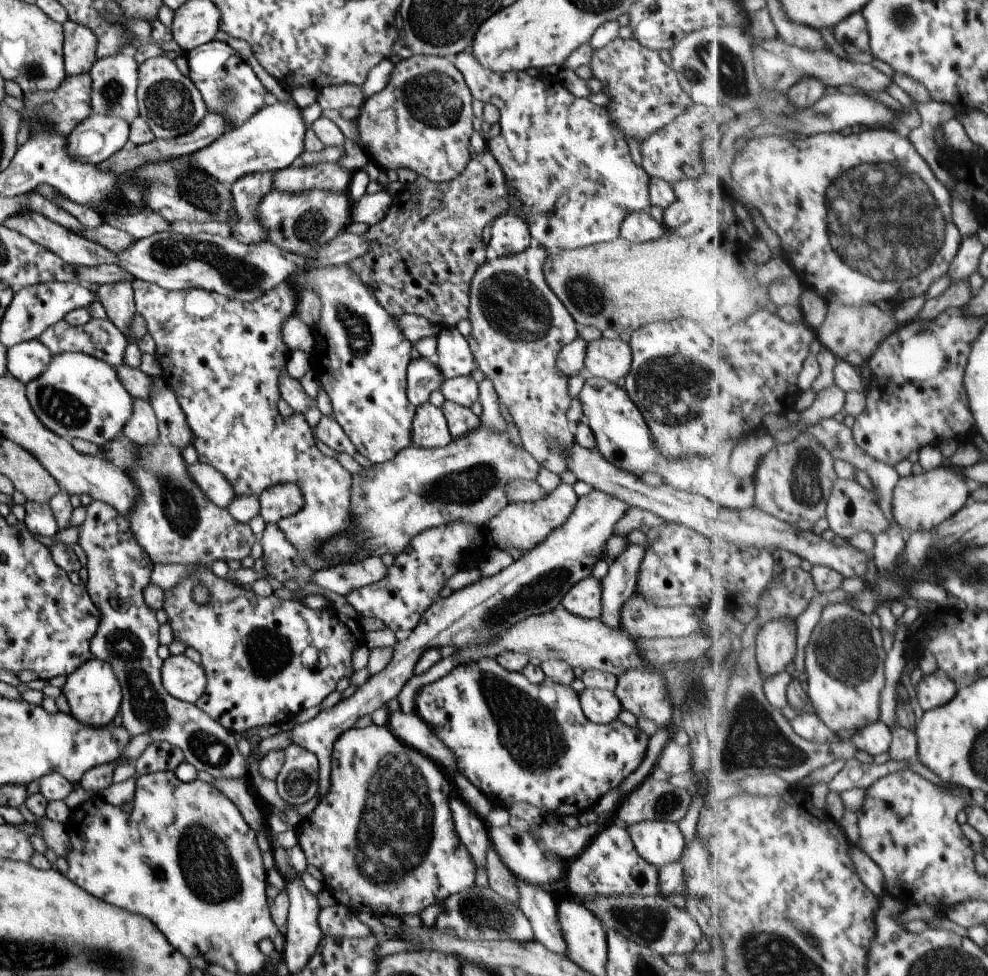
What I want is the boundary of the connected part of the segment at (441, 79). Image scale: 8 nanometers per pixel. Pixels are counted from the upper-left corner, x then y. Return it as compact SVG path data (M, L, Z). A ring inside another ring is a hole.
M413 55L410 58L404 60L402 59L390 74L390 79L388 85L379 94L374 94L372 97L366 98L363 106L360 107L360 115L357 117L356 121L358 124L360 137L362 140L362 148L368 160L375 163L380 169L384 171L396 170L399 168L409 168L416 172L418 176L425 177L427 180L434 182L434 184L440 184L448 181L452 181L456 176L459 176L468 165L470 156L472 154L471 145L469 144L469 139L472 134L473 128L473 109L472 109L473 97L465 84L464 78L460 73L460 70L456 68L453 60L446 57L438 56L427 56L427 55Z

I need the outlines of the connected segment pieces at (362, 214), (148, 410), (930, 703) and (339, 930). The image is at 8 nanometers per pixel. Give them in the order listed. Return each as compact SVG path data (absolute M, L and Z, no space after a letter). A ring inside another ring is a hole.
M385 190L374 195L366 193L357 202L352 202L351 221L363 222L372 227L387 216L388 210L393 204L394 199Z
M134 399L132 405L131 418L127 419L121 431L124 437L136 445L148 445L160 440L156 416L148 400Z
M943 671L924 677L918 687L918 699L925 711L946 706L959 694L958 686Z
M339 903L330 908L321 908L317 922L322 935L339 938L367 938L373 936L370 926L361 922L358 915Z

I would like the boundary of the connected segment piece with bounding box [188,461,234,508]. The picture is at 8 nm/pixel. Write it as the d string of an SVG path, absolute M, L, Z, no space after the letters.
M207 463L188 465L192 481L204 492L204 495L219 508L227 508L231 496L234 496L229 481L214 466Z

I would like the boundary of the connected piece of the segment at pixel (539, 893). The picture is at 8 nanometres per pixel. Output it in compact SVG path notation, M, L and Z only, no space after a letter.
M517 879L518 906L531 923L535 940L554 955L568 958L559 923L557 903L547 888L528 885Z

